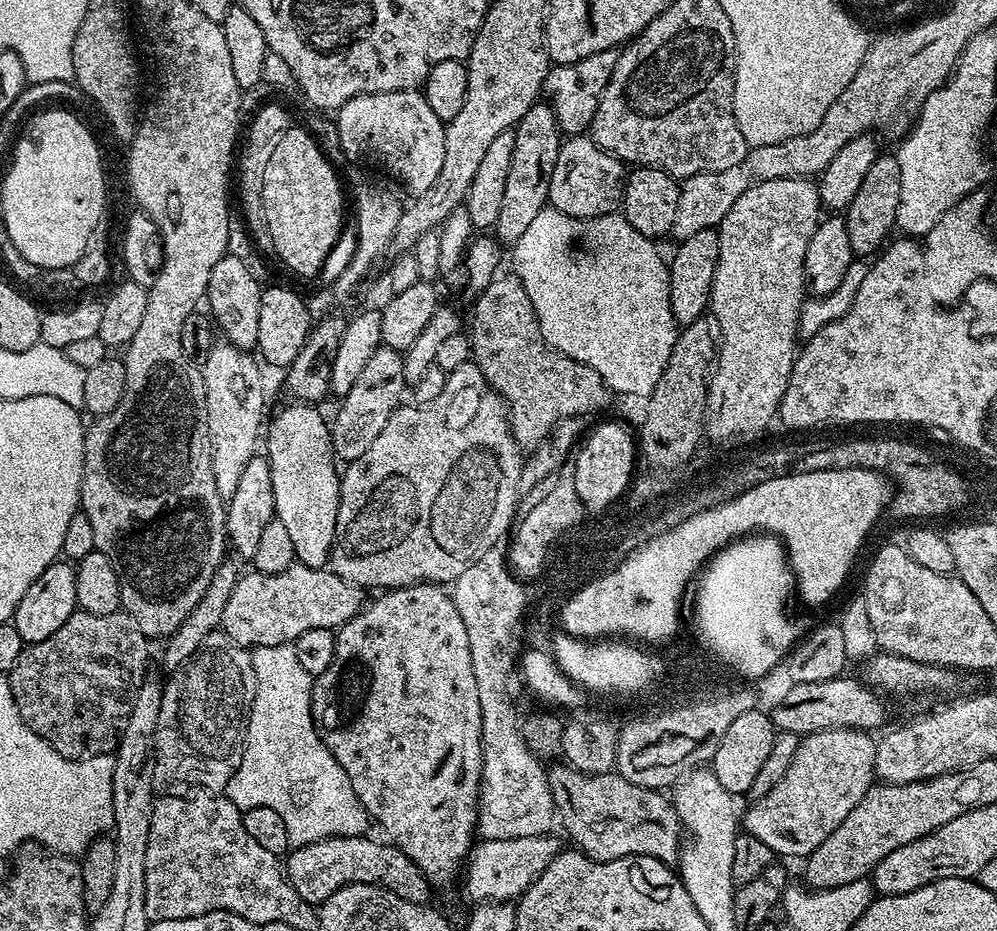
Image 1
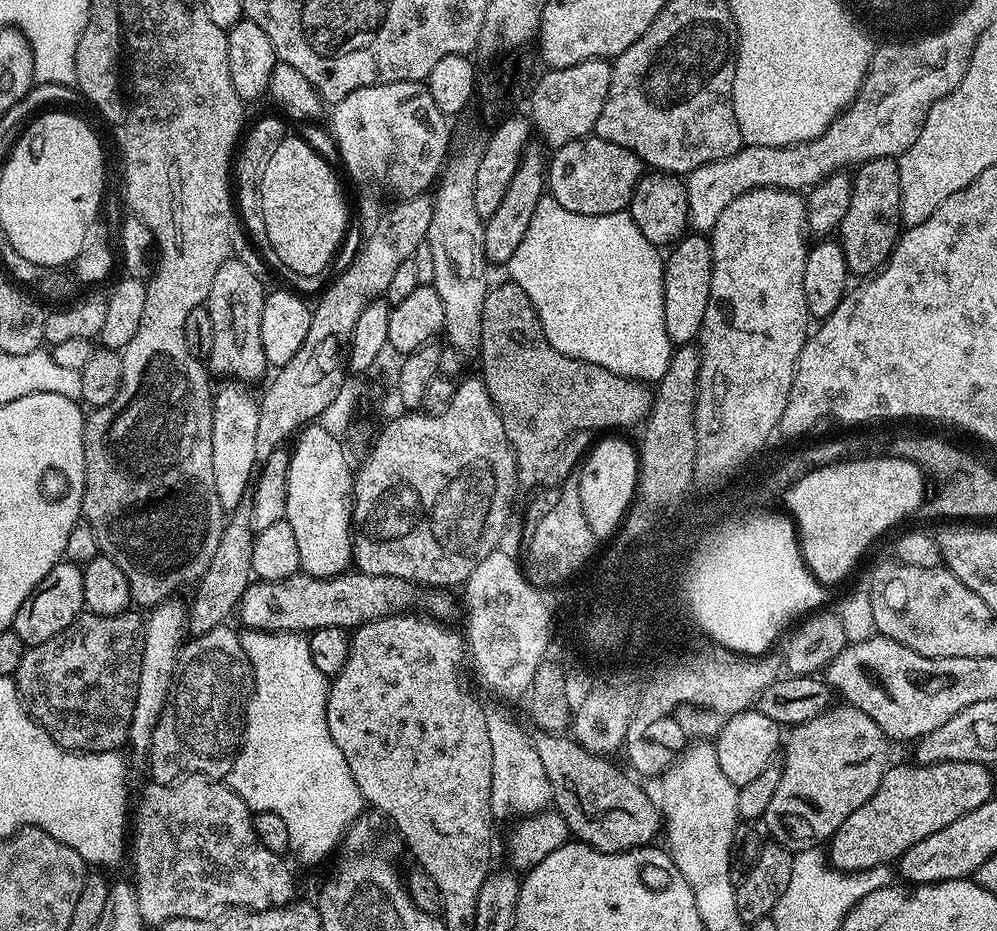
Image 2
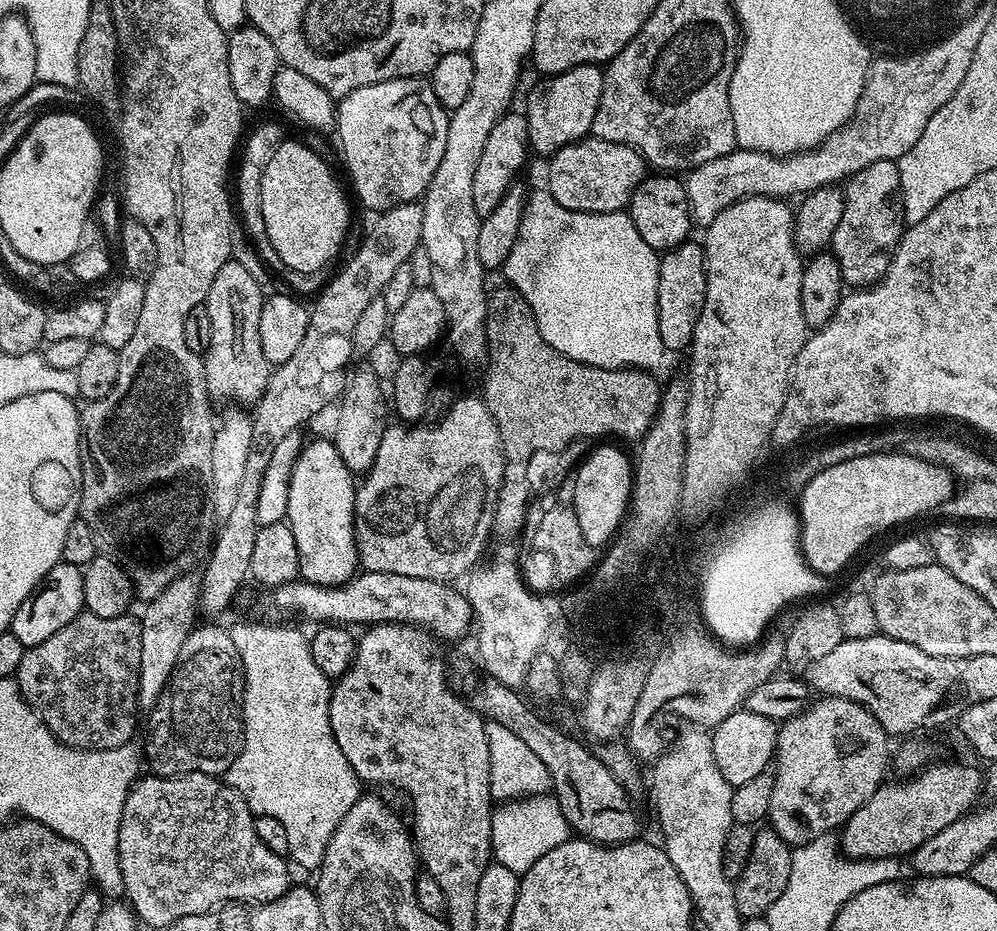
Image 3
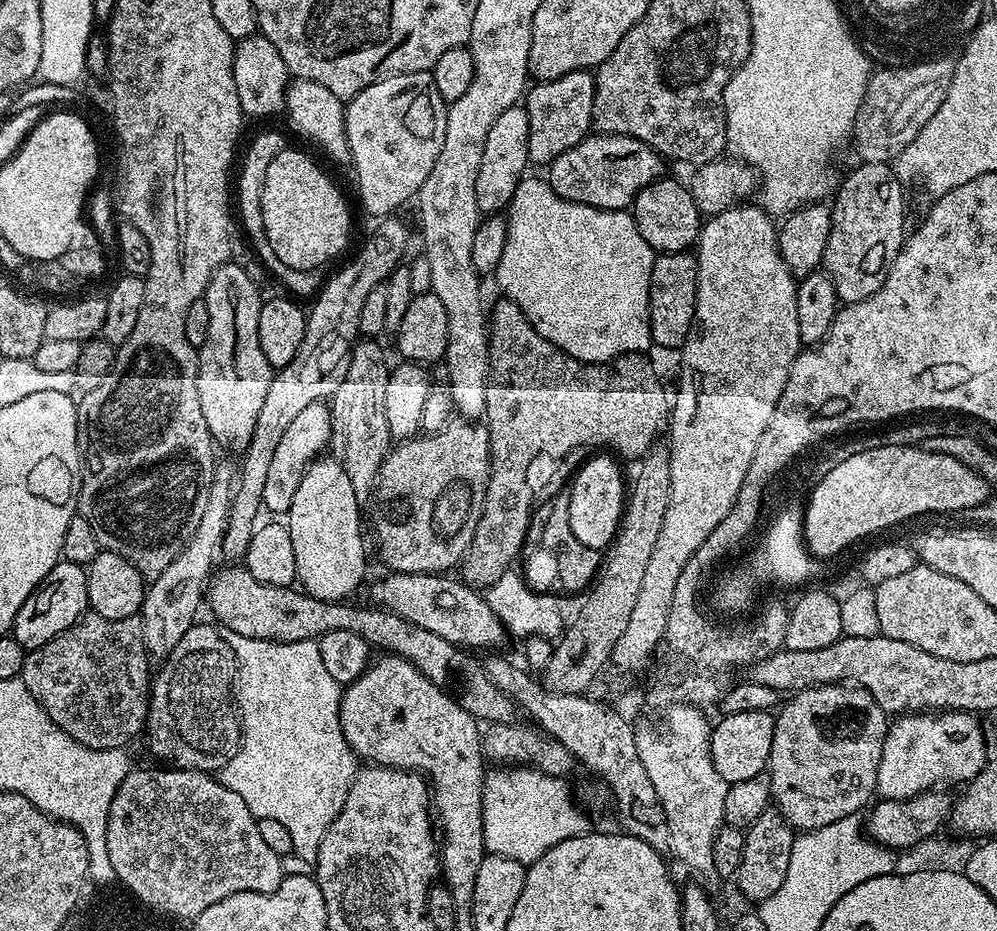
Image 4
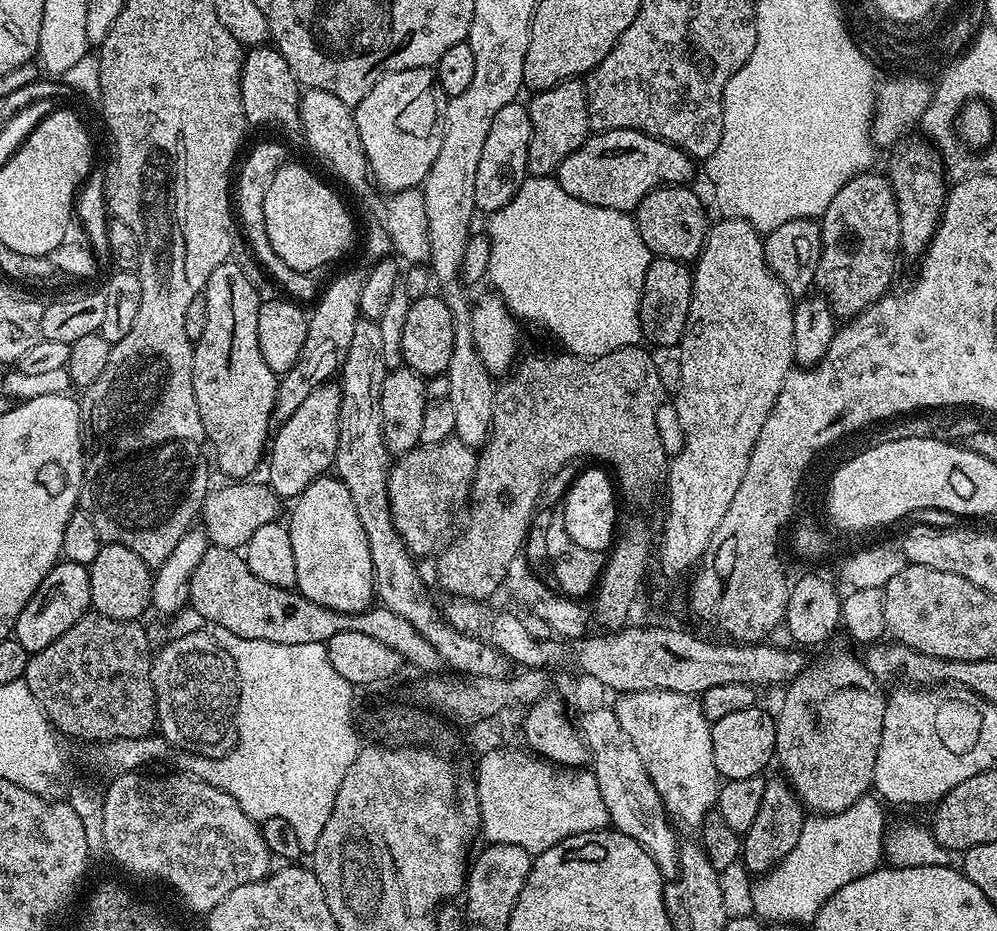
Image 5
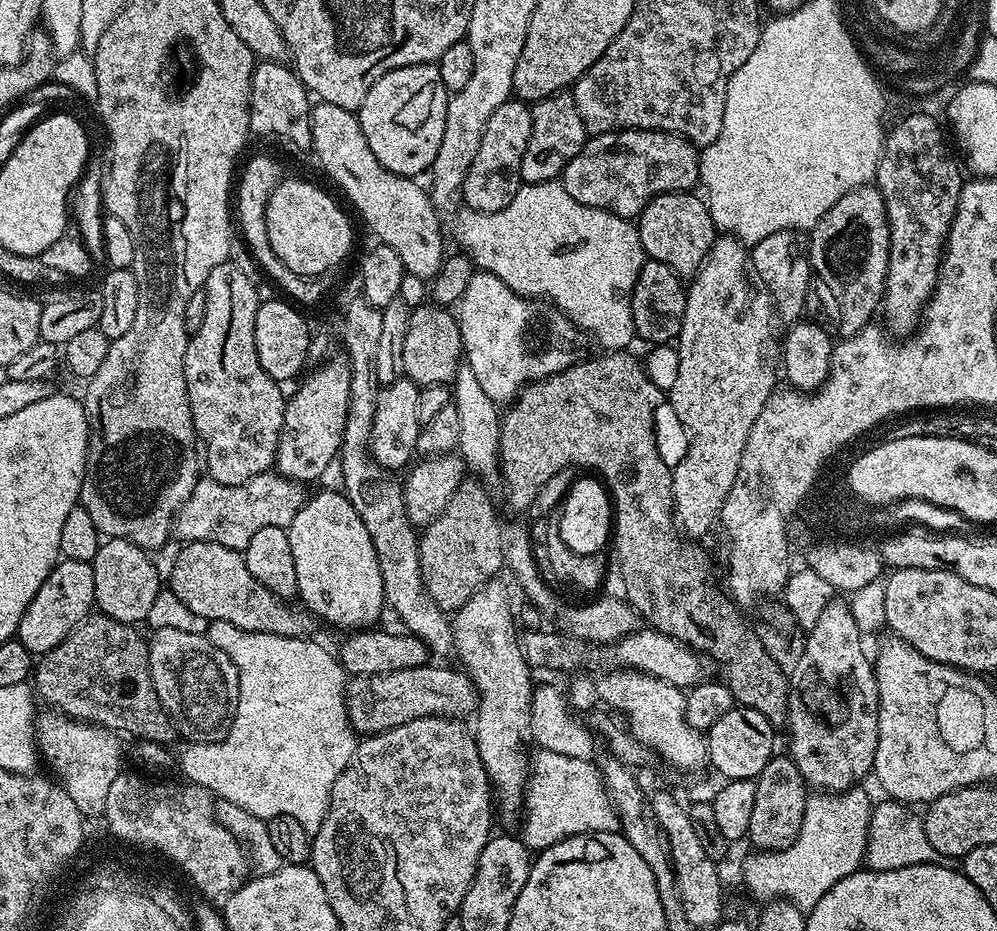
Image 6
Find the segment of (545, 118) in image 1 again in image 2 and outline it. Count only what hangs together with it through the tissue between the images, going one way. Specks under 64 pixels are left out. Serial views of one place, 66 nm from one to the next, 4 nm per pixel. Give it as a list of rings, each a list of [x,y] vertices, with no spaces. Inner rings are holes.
[[[528,142],[522,150],[518,170],[514,170],[514,178],[510,178],[510,186],[502,198],[502,203],[498,205],[498,210],[494,210],[494,214],[490,214],[490,218],[484,221],[484,258],[489,265],[504,266],[510,258],[514,258],[514,250],[518,250],[522,237],[530,226],[534,206],[538,206],[538,202],[546,194],[549,159],[549,153],[543,143]]]

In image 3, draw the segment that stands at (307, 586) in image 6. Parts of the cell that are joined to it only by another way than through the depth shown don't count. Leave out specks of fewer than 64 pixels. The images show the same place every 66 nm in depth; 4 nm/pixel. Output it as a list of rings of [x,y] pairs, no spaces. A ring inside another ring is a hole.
[[[312,440],[303,445],[290,480],[290,502],[286,523],[298,546],[300,576],[309,584],[334,588],[358,572],[356,555],[356,490],[354,473],[342,462],[335,443]]]

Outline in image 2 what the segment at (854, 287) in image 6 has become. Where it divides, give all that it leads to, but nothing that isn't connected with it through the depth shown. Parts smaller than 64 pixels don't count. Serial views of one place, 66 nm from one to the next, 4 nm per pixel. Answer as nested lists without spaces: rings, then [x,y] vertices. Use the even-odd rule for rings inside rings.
[[[895,156],[874,158],[855,169],[850,210],[842,218],[838,239],[846,254],[849,273],[868,278],[880,271],[902,231],[900,218],[900,166]]]

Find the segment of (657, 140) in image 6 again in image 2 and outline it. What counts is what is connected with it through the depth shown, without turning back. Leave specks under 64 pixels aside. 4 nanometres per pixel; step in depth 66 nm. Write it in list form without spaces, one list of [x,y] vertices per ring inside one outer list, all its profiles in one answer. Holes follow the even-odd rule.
[[[595,134],[585,136],[582,140],[566,142],[566,146],[555,149],[548,161],[547,191],[558,202],[558,206],[566,206],[566,210],[574,210],[574,214],[614,214],[623,212],[632,201],[636,183],[642,175],[642,165],[639,158],[622,146],[614,146],[614,142],[606,142]]]

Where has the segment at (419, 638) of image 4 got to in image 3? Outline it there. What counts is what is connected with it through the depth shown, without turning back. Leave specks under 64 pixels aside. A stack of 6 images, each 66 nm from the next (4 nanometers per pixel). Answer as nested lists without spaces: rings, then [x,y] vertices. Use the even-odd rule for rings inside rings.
[[[456,660],[453,664],[451,661],[447,673],[453,690],[463,696],[470,707],[477,714],[483,716],[485,721],[496,720],[498,726],[506,726],[508,730],[514,730],[514,734],[518,734],[518,738],[522,738],[522,742],[526,742],[526,746],[530,746],[530,750],[534,750],[534,754],[538,754],[538,758],[542,758],[542,764],[546,766],[552,779],[551,795],[556,797],[569,829],[573,833],[579,834],[583,839],[592,840],[596,844],[627,844],[635,841],[639,837],[636,835],[640,832],[640,816],[636,813],[631,798],[628,797],[631,796],[629,789],[621,786],[618,778],[614,778],[612,771],[600,761],[599,755],[593,749],[591,752],[590,749],[579,744],[572,737],[567,736],[562,729],[555,728],[550,721],[543,720],[519,696],[520,692],[515,687],[504,685],[500,680],[481,671],[475,663],[473,664],[468,660]]]

